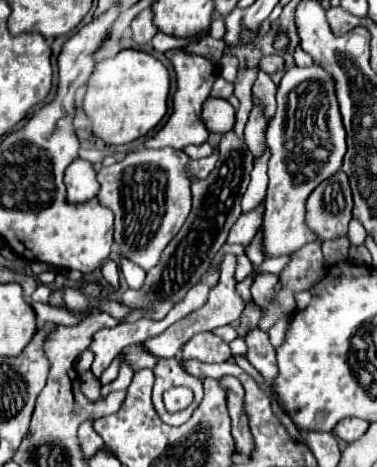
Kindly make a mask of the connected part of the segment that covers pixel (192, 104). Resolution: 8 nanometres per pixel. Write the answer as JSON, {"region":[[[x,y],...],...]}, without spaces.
{"region":[[[170,49],[164,53],[176,71],[176,93],[172,97],[172,113],[168,117],[168,121],[164,123],[164,127],[160,131],[154,133],[154,137],[150,137],[144,147],[174,147],[174,149],[184,149],[186,145],[200,145],[208,139],[208,129],[204,127],[202,119],[200,119],[200,111],[202,111],[202,103],[210,97],[212,85],[218,79],[218,65],[214,61],[210,61],[208,57],[202,55],[194,55],[188,53],[184,49]]]}

